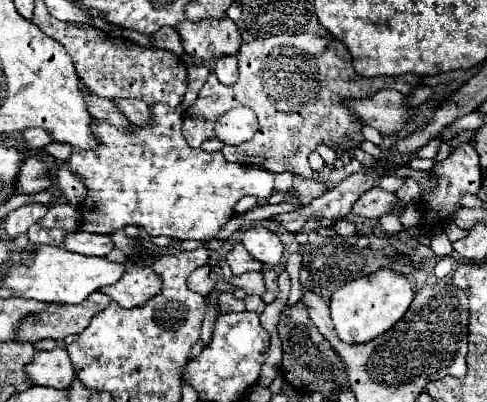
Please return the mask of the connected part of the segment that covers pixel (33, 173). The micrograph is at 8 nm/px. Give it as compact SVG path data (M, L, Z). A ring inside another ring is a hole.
M30 157L26 161L22 161L20 165L20 173L16 179L16 193L40 193L44 189L48 189L52 183L46 163L42 159Z

